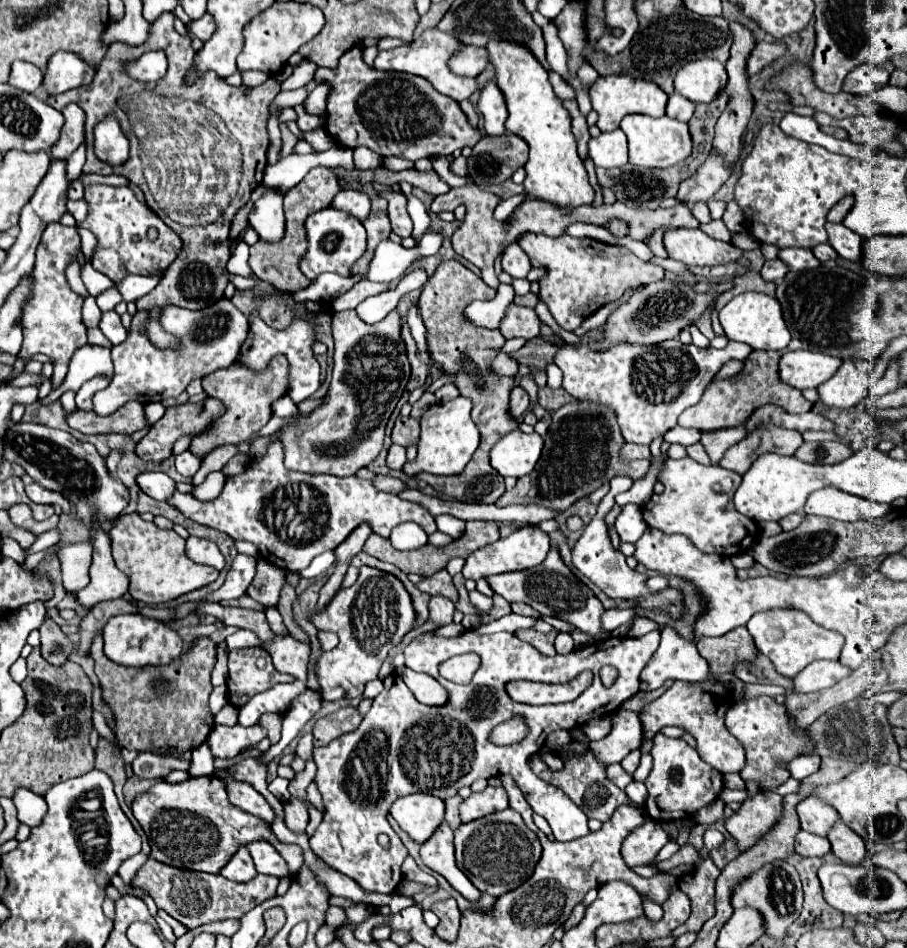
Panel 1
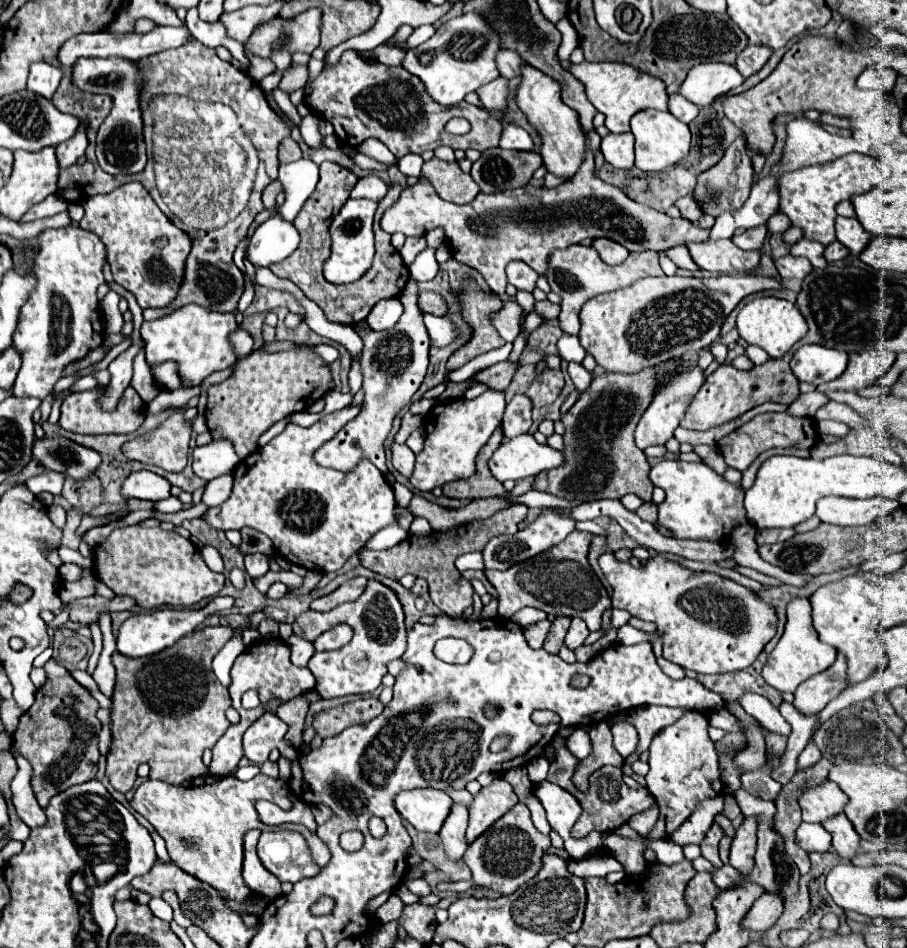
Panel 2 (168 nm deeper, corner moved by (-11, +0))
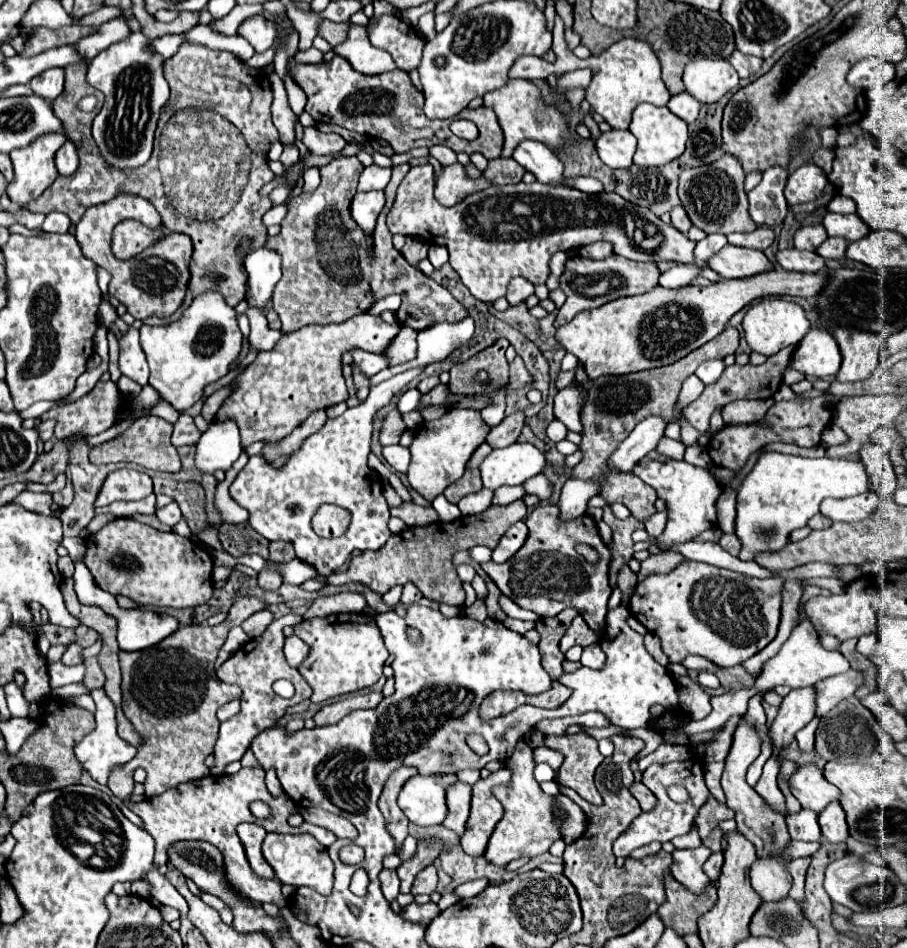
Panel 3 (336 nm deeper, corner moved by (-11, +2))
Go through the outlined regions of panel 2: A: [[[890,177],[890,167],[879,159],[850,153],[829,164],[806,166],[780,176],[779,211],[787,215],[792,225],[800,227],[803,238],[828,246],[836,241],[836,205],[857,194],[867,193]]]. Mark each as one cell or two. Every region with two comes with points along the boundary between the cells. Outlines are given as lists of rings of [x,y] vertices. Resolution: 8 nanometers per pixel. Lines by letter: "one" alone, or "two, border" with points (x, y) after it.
A: one

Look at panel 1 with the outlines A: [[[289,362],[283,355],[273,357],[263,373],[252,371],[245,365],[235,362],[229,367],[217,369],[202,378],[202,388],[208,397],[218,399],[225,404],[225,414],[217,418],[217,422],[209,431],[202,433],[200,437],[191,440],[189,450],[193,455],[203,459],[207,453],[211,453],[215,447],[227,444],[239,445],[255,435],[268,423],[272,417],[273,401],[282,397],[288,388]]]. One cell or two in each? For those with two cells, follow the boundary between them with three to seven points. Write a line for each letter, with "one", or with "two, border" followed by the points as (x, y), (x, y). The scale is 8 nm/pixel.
A: one

